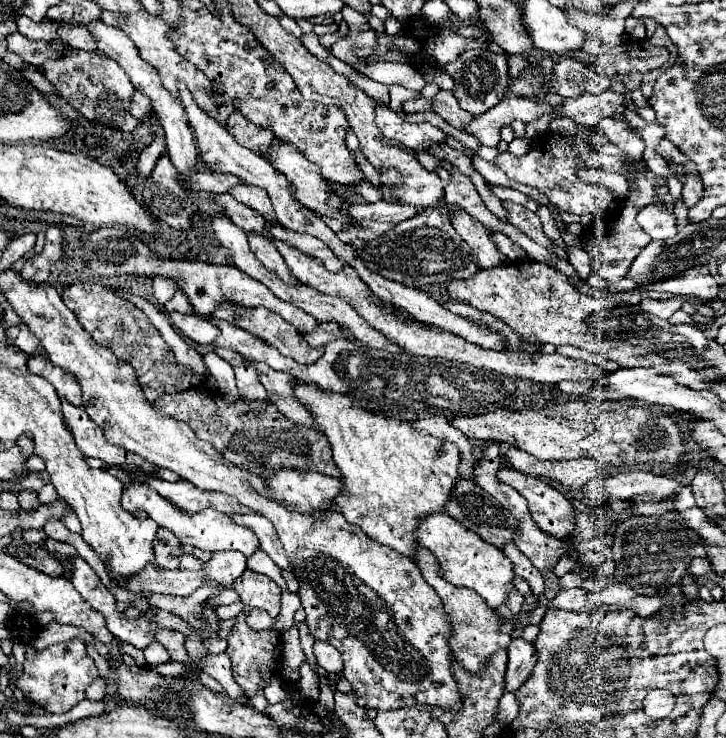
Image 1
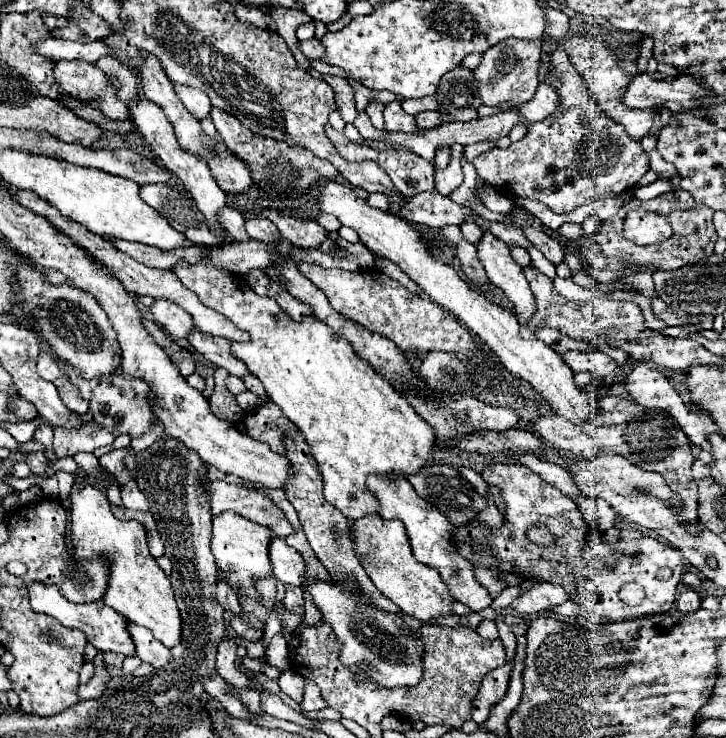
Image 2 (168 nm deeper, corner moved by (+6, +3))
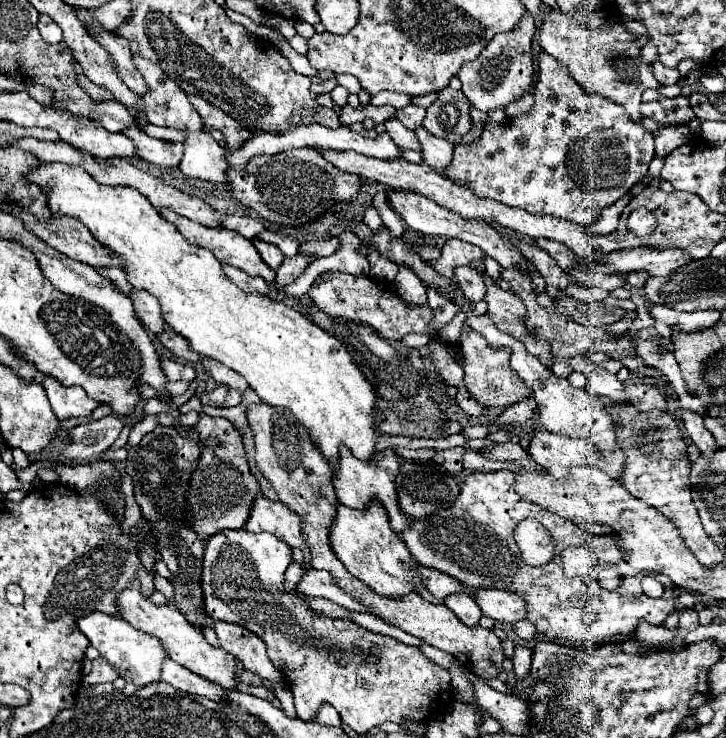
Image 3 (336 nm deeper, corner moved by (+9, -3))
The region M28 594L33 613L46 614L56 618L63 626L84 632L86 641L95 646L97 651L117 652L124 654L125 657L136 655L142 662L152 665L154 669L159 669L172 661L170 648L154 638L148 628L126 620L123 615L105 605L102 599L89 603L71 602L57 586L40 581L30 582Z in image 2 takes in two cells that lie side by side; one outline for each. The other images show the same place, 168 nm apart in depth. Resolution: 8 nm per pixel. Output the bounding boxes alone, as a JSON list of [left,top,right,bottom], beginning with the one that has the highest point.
[[28,581,135,657],[126,620,172,669]]

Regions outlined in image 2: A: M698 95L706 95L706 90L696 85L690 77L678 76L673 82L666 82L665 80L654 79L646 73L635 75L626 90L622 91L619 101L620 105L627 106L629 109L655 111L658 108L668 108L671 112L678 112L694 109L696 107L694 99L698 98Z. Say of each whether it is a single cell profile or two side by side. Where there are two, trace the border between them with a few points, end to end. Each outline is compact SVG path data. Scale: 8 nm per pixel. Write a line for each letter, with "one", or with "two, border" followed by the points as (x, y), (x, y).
A: one

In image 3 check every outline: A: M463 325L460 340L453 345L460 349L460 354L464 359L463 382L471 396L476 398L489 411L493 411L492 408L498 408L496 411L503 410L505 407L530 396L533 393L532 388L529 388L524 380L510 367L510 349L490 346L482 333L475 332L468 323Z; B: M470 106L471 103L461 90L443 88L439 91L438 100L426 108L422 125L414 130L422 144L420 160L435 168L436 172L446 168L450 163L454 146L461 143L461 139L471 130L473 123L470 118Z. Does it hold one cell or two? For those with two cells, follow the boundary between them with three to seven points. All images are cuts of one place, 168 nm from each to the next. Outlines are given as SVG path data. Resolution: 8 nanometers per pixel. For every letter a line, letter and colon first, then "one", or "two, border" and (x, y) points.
A: one
B: two, border (421, 125), (434, 136), (443, 137), (455, 144)

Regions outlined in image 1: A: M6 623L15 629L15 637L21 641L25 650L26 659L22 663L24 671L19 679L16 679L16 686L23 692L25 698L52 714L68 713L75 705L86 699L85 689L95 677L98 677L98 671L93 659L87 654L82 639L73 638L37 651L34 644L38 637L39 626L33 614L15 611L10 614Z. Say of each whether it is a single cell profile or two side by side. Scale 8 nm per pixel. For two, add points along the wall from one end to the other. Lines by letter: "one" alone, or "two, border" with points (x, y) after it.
A: one

